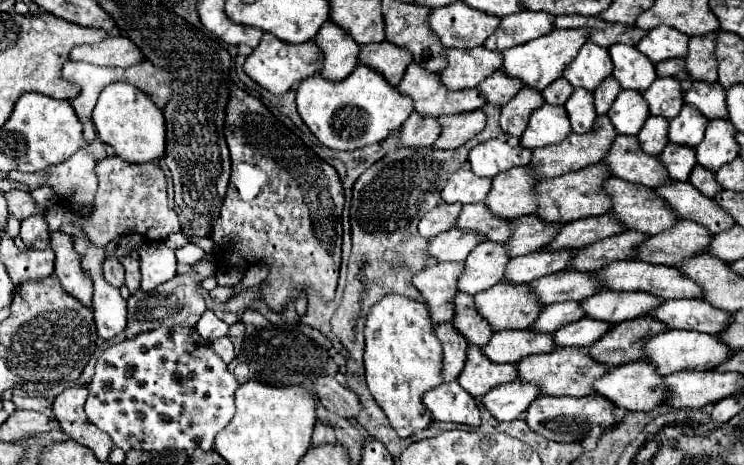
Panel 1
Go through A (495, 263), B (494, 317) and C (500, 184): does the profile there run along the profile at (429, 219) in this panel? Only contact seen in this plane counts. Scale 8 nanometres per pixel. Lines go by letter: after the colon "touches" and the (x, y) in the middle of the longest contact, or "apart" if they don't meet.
A: apart
B: apart
C: apart

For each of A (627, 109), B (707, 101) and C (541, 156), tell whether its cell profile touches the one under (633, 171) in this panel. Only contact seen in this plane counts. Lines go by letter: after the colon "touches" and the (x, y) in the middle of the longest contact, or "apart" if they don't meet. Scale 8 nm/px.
A: touches (627, 134)
B: apart
C: touches (610, 147)

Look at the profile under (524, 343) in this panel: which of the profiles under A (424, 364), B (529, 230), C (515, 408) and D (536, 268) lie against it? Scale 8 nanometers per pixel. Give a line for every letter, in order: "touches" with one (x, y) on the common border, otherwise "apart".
A: apart
B: apart
C: apart
D: apart

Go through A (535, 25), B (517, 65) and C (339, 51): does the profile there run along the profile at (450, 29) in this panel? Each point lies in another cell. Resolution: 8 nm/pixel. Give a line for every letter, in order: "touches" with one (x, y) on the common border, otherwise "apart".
A: touches (493, 32)
B: apart
C: apart

